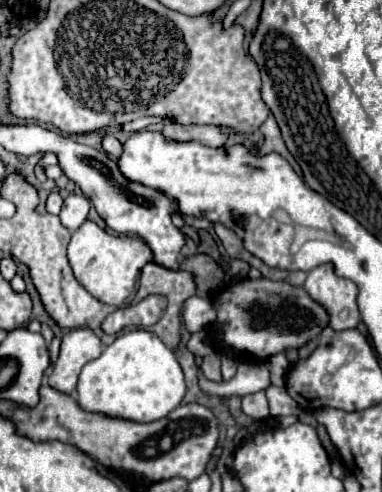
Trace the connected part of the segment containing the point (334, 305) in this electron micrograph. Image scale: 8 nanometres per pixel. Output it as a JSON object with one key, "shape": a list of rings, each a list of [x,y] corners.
{"shape":[[[320,265],[308,271],[304,289],[316,303],[320,303],[328,311],[332,329],[342,331],[358,325],[360,321],[360,313],[356,307],[358,287],[350,279],[336,277],[332,265]]]}

